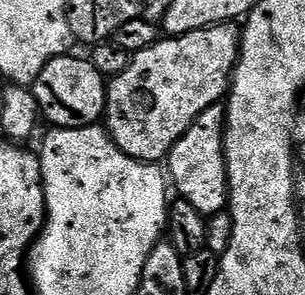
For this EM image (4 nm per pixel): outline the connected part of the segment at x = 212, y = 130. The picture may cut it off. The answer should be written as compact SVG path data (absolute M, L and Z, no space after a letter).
M224 101L211 104L211 108L202 112L199 120L195 120L195 124L183 132L167 159L167 178L176 197L187 200L195 212L206 216L223 212L229 205L229 177L225 163L225 108Z

